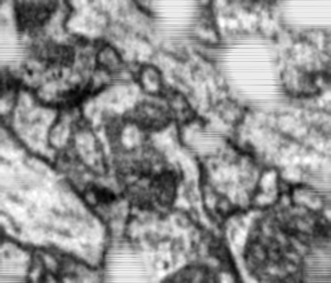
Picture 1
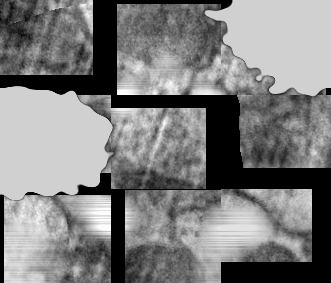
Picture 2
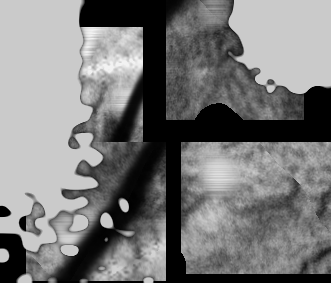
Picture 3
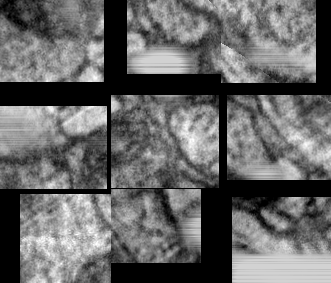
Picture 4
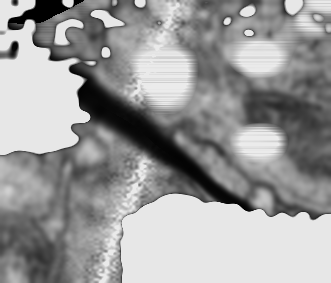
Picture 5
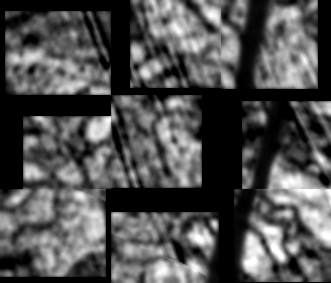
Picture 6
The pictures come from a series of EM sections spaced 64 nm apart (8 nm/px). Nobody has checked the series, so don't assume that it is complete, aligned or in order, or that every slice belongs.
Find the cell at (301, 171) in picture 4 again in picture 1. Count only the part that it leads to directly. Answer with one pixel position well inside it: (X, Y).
(269, 192)

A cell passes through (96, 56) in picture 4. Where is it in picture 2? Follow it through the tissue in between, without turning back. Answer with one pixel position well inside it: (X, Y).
(220, 68)

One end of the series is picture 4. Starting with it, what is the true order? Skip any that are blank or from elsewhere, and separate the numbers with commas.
4, 6, 2, 5, 3, 1

